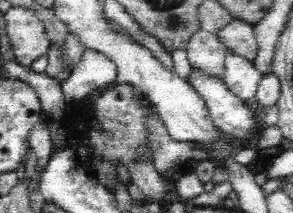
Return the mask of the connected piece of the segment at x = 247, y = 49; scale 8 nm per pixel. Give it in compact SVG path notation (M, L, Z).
M233 18L219 29L217 35L227 49L245 57L249 62L255 61L258 55L258 45L251 24L239 18Z

